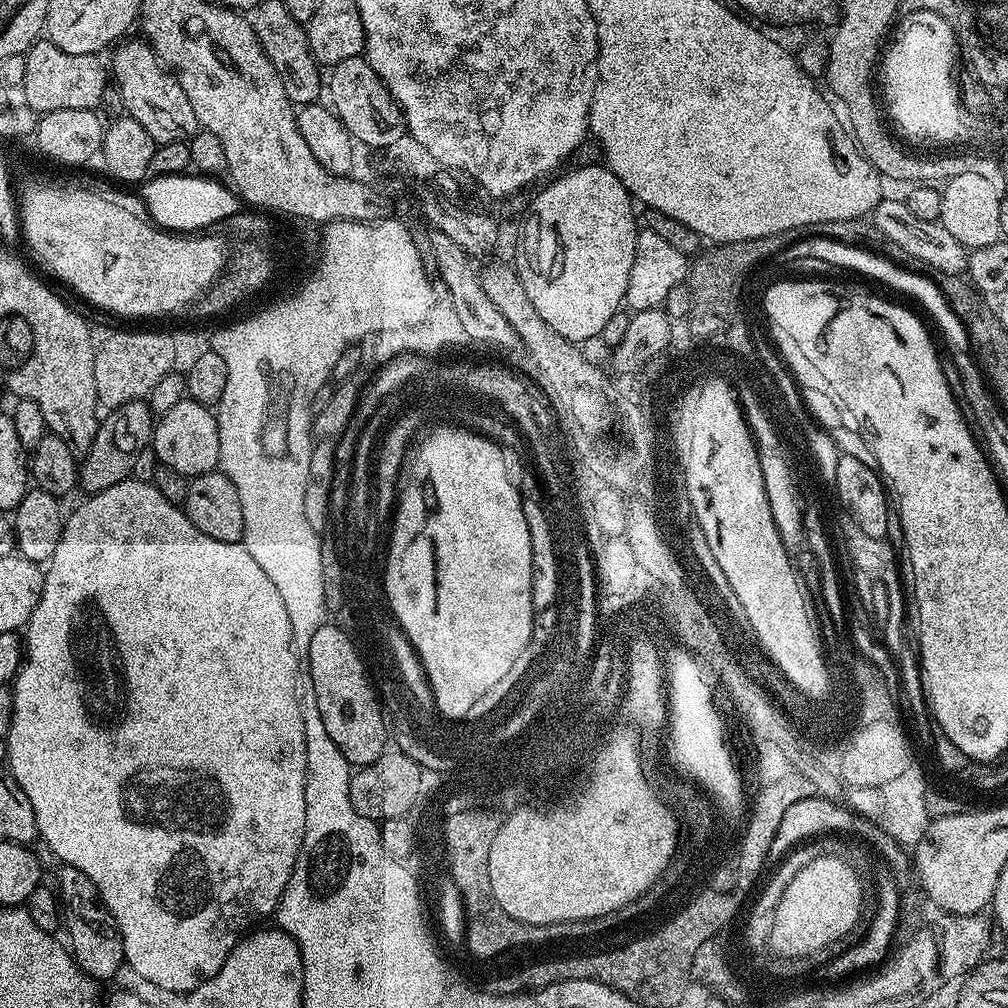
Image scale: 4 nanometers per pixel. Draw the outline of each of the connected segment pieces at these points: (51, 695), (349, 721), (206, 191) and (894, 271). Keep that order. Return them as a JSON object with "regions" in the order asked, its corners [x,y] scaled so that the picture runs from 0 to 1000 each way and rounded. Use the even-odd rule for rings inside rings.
{"regions":[[[[128,474],[128,475],[126,475],[126,476],[122,476],[122,477],[121,477],[121,478],[117,478],[117,479],[116,479],[116,480],[114,480],[114,481],[113,481],[113,482],[109,482],[109,483],[108,483],[108,484],[106,484],[106,485],[105,485],[105,486],[101,486],[101,487],[100,487],[100,488],[93,488],[93,489],[90,489],[90,491],[88,491],[88,492],[87,492],[87,493],[86,493],[86,494],[83,494],[83,495],[87,495],[87,496],[83,496],[83,497],[81,497],[81,498],[80,498],[80,500],[79,500],[79,501],[77,501],[77,502],[76,502],[76,504],[75,504],[75,505],[73,505],[73,506],[72,506],[72,508],[71,508],[71,513],[70,513],[70,512],[69,512],[69,511],[68,511],[68,512],[67,512],[67,513],[66,513],[66,515],[64,515],[64,518],[63,518],[63,525],[63,525],[63,526],[62,526],[62,530],[61,530],[61,531],[60,531],[60,537],[59,537],[59,538],[58,538],[58,546],[54,546],[54,550],[53,550],[53,551],[52,551],[52,552],[51,552],[51,553],[50,553],[50,555],[48,555],[48,557],[46,557],[46,563],[45,563],[45,563],[44,563],[44,564],[43,564],[43,568],[44,568],[44,580],[43,580],[43,581],[42,581],[42,589],[41,589],[41,590],[40,590],[40,596],[39,596],[39,597],[38,597],[38,601],[37,601],[37,602],[36,602],[36,604],[35,604],[35,605],[33,605],[33,607],[32,607],[32,611],[31,611],[31,613],[29,613],[29,615],[28,615],[28,617],[27,617],[27,620],[26,620],[26,628],[27,628],[27,627],[28,627],[28,635],[27,635],[27,631],[26,631],[26,654],[25,654],[25,656],[24,656],[24,658],[23,658],[23,659],[21,659],[21,661],[20,661],[20,668],[19,668],[19,669],[17,669],[17,670],[16,670],[16,673],[15,673],[15,676],[14,676],[14,686],[13,686],[13,688],[12,688],[12,695],[13,695],[13,696],[14,696],[14,704],[13,704],[13,705],[12,705],[12,719],[11,719],[11,720],[10,720],[10,724],[9,724],[9,725],[8,725],[8,729],[7,729],[7,731],[6,731],[6,737],[8,737],[8,747],[6,747],[6,753],[7,753],[7,755],[8,755],[8,763],[9,763],[9,764],[11,764],[11,765],[12,765],[12,771],[13,771],[13,772],[14,772],[14,773],[15,773],[15,774],[16,774],[16,775],[17,775],[17,776],[18,776],[18,780],[22,780],[22,784],[26,784],[26,792],[30,792],[30,800],[34,800],[34,812],[35,812],[35,813],[36,813],[36,824],[37,824],[37,826],[38,826],[38,829],[39,829],[39,832],[40,832],[40,833],[41,833],[41,834],[42,834],[42,833],[43,833],[43,832],[44,832],[44,837],[45,837],[45,839],[46,839],[46,840],[48,840],[48,841],[49,841],[49,843],[50,843],[50,844],[52,844],[52,845],[53,845],[53,847],[54,847],[54,848],[56,848],[56,849],[57,849],[57,851],[58,851],[58,852],[60,852],[60,854],[59,854],[59,856],[60,856],[60,857],[61,857],[61,858],[65,858],[65,857],[68,857],[68,858],[69,858],[69,859],[73,859],[73,863],[81,863],[81,867],[85,867],[85,871],[89,871],[89,875],[93,875],[93,879],[94,879],[94,880],[95,880],[95,882],[96,882],[96,883],[97,883],[97,887],[98,887],[98,888],[99,888],[99,890],[100,890],[100,891],[101,891],[101,895],[102,895],[102,896],[103,896],[103,898],[104,898],[104,899],[105,899],[105,903],[109,903],[109,907],[110,907],[110,908],[111,908],[111,910],[112,910],[112,911],[113,911],[113,915],[114,915],[114,916],[115,916],[115,918],[116,918],[116,919],[117,919],[117,923],[118,923],[118,924],[119,924],[119,926],[120,926],[120,927],[121,927],[121,938],[122,938],[122,939],[123,939],[123,951],[124,951],[124,953],[125,953],[125,956],[126,956],[126,959],[127,959],[127,960],[128,960],[128,961],[129,961],[129,960],[130,960],[130,959],[131,959],[131,960],[132,960],[132,962],[133,962],[133,963],[135,963],[135,964],[136,964],[136,966],[137,966],[137,967],[139,967],[139,968],[140,968],[140,970],[141,970],[141,971],[143,971],[143,972],[144,972],[144,974],[145,974],[145,975],[147,975],[147,976],[152,976],[152,978],[153,978],[153,979],[155,979],[155,980],[160,980],[160,982],[161,982],[161,983],[163,983],[163,984],[179,984],[179,985],[178,985],[178,986],[186,986],[186,985],[188,985],[188,984],[191,984],[191,982],[193,982],[193,981],[194,981],[194,979],[195,979],[195,978],[197,978],[197,976],[199,976],[199,975],[200,975],[200,973],[202,973],[202,972],[206,972],[206,971],[207,971],[207,970],[208,970],[208,969],[210,969],[210,968],[211,968],[211,967],[212,967],[212,966],[216,966],[216,962],[220,962],[220,954],[224,954],[224,950],[225,950],[225,949],[226,949],[226,947],[227,947],[227,946],[228,946],[228,942],[232,942],[232,938],[233,938],[233,938],[234,938],[234,937],[237,937],[237,936],[238,936],[238,934],[239,934],[239,932],[240,932],[240,930],[241,930],[241,929],[242,929],[242,928],[243,928],[243,926],[245,926],[245,925],[246,925],[246,924],[247,924],[247,922],[249,922],[249,921],[250,921],[250,920],[251,920],[251,919],[254,919],[254,918],[257,918],[257,917],[258,917],[258,916],[259,916],[259,915],[262,915],[262,914],[258,914],[258,915],[257,915],[257,913],[262,913],[262,912],[264,912],[264,911],[265,911],[265,909],[266,909],[266,912],[267,912],[267,910],[269,910],[269,909],[270,909],[270,908],[271,908],[271,906],[273,906],[273,904],[274,904],[274,902],[275,902],[275,901],[277,901],[277,900],[278,900],[278,892],[279,892],[279,891],[280,891],[280,887],[281,887],[281,886],[282,886],[282,884],[283,884],[283,883],[284,883],[284,879],[285,879],[285,878],[286,878],[286,876],[287,876],[287,875],[288,875],[288,871],[289,871],[289,870],[290,870],[290,864],[291,864],[291,863],[292,863],[292,859],[293,859],[293,858],[294,858],[294,856],[295,856],[295,855],[296,855],[296,847],[297,847],[297,846],[298,846],[298,844],[299,844],[299,843],[300,843],[300,835],[301,835],[301,834],[302,834],[302,828],[303,828],[303,827],[304,827],[304,724],[303,724],[303,723],[302,723],[302,717],[301,717],[301,716],[300,716],[300,704],[299,704],[299,703],[298,703],[298,692],[297,692],[297,690],[295,690],[295,688],[294,688],[294,672],[295,672],[295,669],[294,669],[294,654],[293,654],[293,653],[292,653],[292,645],[291,645],[291,644],[290,644],[290,622],[289,622],[289,621],[288,621],[288,609],[284,609],[284,601],[283,601],[283,600],[282,600],[282,599],[281,599],[281,597],[280,597],[280,589],[276,589],[276,585],[275,585],[275,584],[274,584],[274,583],[273,583],[273,581],[272,581],[272,577],[268,577],[268,573],[264,573],[264,565],[260,565],[260,562],[256,562],[256,558],[252,558],[252,554],[248,554],[248,550],[247,550],[247,549],[246,549],[246,547],[244,547],[244,546],[243,546],[243,545],[242,545],[242,542],[241,542],[241,539],[236,539],[236,540],[229,540],[229,539],[228,539],[228,538],[216,538],[216,534],[208,534],[208,530],[200,530],[200,526],[196,526],[196,522],[192,522],[192,518],[188,518],[188,514],[188,514],[188,513],[187,513],[187,511],[186,511],[186,510],[184,510],[184,509],[183,509],[183,506],[182,506],[182,503],[179,503],[179,502],[176,502],[176,501],[174,501],[174,500],[170,500],[170,499],[169,499],[169,497],[168,497],[168,496],[166,496],[166,495],[165,495],[165,494],[161,494],[161,490],[157,490],[157,486],[156,486],[156,485],[155,485],[155,483],[153,483],[153,482],[152,482],[152,480],[150,480],[150,479],[147,479],[147,478],[145,478],[145,477],[137,477],[137,476],[134,476],[134,475],[132,475],[132,474]]],[[[317,623],[312,628],[312,633],[308,633],[306,652],[312,692],[319,720],[323,720],[323,728],[327,728],[331,740],[339,744],[346,758],[360,760],[371,756],[383,745],[383,710],[379,705],[378,695],[373,695],[370,676],[361,679],[361,675],[357,675],[357,659],[353,659],[353,647],[349,647],[349,639],[345,639],[341,631],[323,629]],[[319,639],[327,643],[331,641],[331,645],[321,645],[317,643]]],[[[177,173],[154,175],[146,178],[140,186],[142,207],[147,211],[148,217],[151,218],[156,225],[163,229],[174,230],[177,232],[190,232],[204,226],[208,223],[217,223],[220,217],[228,215],[237,209],[238,200],[234,192],[225,185],[220,185],[215,178],[206,175],[197,175],[194,173]]],[[[808,234],[791,238],[790,241],[782,243],[778,247],[776,254],[779,259],[783,258],[814,258],[817,262],[826,262],[829,266],[843,266],[847,270],[854,270],[857,274],[863,274],[867,278],[874,278],[877,282],[882,282],[885,286],[890,286],[893,290],[898,290],[901,294],[906,294],[919,309],[925,313],[925,317],[930,321],[932,332],[940,329],[944,333],[944,341],[956,341],[956,336],[960,334],[956,326],[956,320],[948,314],[946,308],[938,300],[938,296],[933,291],[924,277],[912,274],[909,270],[900,270],[899,267],[893,266],[892,261],[886,260],[876,253],[868,254],[860,245],[850,244],[847,242],[837,242],[833,238],[822,238],[820,234]]]]}

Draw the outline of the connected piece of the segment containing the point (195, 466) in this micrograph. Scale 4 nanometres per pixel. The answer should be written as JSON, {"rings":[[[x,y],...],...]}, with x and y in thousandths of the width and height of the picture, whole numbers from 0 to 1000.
{"rings":[[[179,397],[154,418],[149,443],[155,448],[158,459],[169,462],[169,466],[177,466],[177,470],[182,472],[189,474],[215,467],[218,458],[218,436],[214,409],[205,401],[197,401],[195,397]]]}

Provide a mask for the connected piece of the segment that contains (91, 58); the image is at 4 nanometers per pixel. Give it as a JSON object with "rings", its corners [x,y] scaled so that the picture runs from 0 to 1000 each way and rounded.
{"rings":[[[41,38],[24,56],[24,99],[36,113],[54,109],[94,108],[103,98],[103,90],[109,86],[109,67],[102,55],[65,54],[58,50],[47,38]]]}

